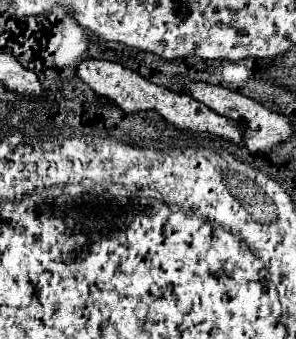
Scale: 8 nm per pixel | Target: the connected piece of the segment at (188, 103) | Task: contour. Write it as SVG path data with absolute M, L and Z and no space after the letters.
M87 59L77 67L77 75L79 79L83 79L93 91L97 91L101 97L113 101L115 105L119 105L123 111L127 113L137 113L137 111L159 111L171 125L185 129L185 131L197 131L197 133L213 133L219 137L225 137L233 143L243 143L243 123L239 121L231 121L225 119L217 113L213 113L211 109L207 109L207 105L195 101L189 95L183 93L173 93L165 87L153 85L149 81L145 81L143 77L139 77L139 73L119 65L119 63L111 63L111 61L101 61L101 59Z

